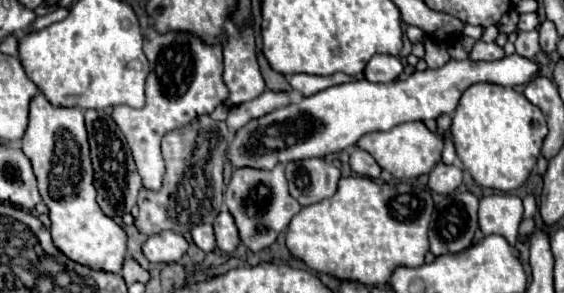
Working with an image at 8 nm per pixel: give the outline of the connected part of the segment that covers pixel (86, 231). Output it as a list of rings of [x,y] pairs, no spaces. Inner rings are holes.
[[[39,92],[29,104],[29,126],[21,140],[21,150],[29,156],[39,182],[43,202],[49,206],[53,244],[77,264],[119,274],[127,256],[125,232],[95,202],[93,168],[89,158],[87,130],[81,108],[55,108]]]

